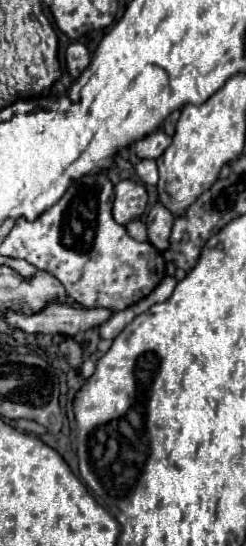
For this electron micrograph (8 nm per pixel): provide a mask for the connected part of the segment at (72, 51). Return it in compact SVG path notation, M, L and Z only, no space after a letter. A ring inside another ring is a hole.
M73 43L67 47L67 71L73 79L77 79L89 67L89 61L91 61L91 55L85 45Z

